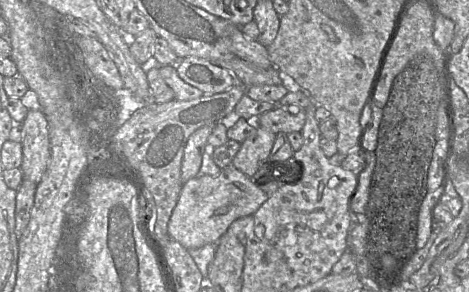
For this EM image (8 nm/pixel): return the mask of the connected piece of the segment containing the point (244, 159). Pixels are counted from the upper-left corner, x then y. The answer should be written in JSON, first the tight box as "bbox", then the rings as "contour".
{"bbox":[232,126,276,178],"contour":[[[259,126],[255,134],[251,134],[244,142],[232,160],[232,165],[252,178],[259,167],[268,159],[276,134]]]}

